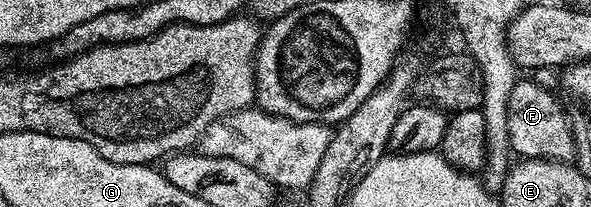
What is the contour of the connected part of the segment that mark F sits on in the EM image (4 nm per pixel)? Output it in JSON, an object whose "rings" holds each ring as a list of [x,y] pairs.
{"rings":[[[522,78],[517,81],[508,98],[507,112],[511,146],[519,157],[527,160],[563,162],[575,159],[574,135],[570,129],[570,117],[563,101],[557,95],[555,96],[544,85],[537,84],[534,80]]]}

